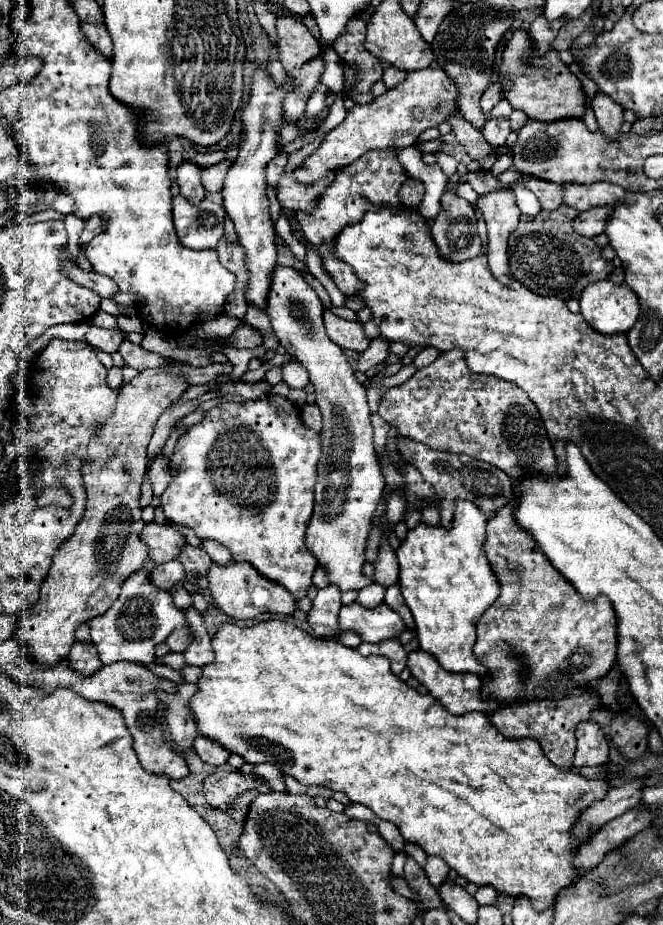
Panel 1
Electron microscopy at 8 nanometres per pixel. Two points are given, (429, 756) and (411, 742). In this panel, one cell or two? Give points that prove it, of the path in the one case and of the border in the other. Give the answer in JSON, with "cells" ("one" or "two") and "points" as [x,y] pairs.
{"cells":"one","points":[[418,753]]}

